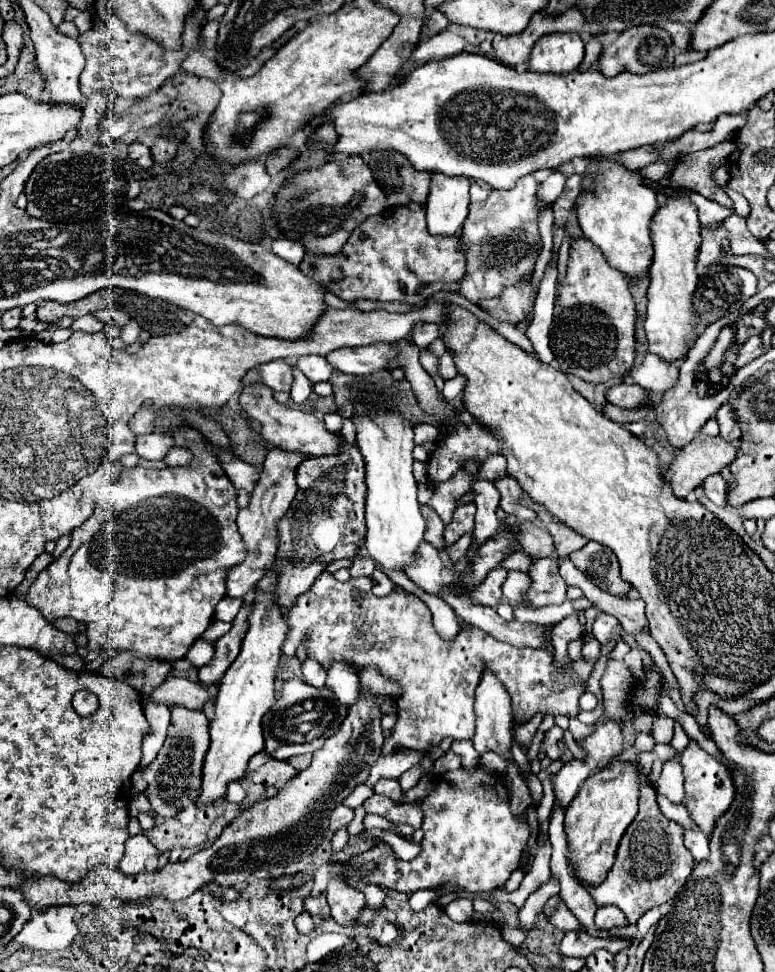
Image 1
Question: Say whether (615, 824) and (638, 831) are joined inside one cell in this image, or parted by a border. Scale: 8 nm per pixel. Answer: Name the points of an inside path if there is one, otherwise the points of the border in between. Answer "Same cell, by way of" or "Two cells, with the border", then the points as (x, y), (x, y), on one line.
Two cells, with the border (585, 885), (599, 886), (614, 866), (621, 838), (638, 814), (639, 786), (644, 779)

